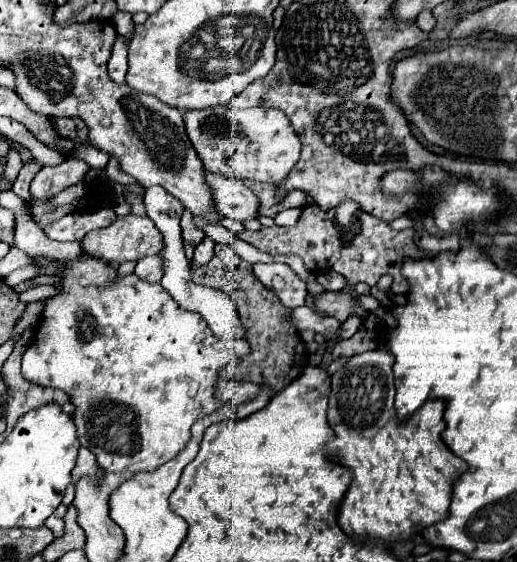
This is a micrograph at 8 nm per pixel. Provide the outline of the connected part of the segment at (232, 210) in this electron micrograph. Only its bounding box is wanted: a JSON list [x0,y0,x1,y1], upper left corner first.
[206,172,258,222]

